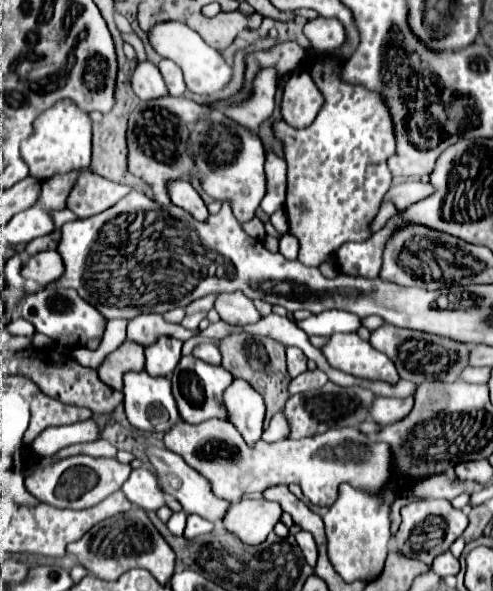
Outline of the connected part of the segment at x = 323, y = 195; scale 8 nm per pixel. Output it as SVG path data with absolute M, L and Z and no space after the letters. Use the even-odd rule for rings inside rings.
M307 58L303 68L315 78L319 90L325 96L325 104L309 128L297 130L285 122L275 122L277 138L285 144L287 160L287 200L285 210L289 216L289 232L299 238L299 260L305 266L319 266L327 254L333 254L345 242L361 242L371 236L369 224L375 218L381 198L391 186L391 172L387 158L395 152L393 122L389 122L389 110L381 106L377 94L363 86L349 86L337 78L337 58Z

